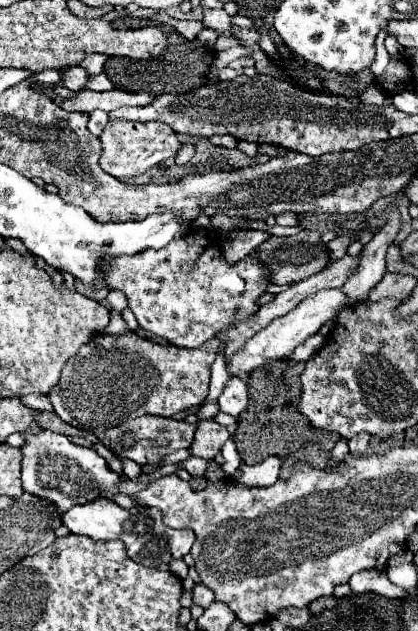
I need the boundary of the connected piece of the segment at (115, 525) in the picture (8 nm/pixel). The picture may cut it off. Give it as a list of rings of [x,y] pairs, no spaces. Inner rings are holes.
[[[91,501],[87,505],[71,507],[61,515],[61,525],[65,525],[75,535],[85,535],[93,541],[121,541],[127,547],[127,557],[145,567],[157,567],[161,563],[171,563],[185,557],[193,543],[195,533],[189,529],[171,529],[163,523],[163,513],[155,507],[137,505],[133,509],[121,509],[115,501]]]

